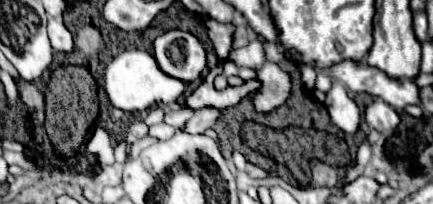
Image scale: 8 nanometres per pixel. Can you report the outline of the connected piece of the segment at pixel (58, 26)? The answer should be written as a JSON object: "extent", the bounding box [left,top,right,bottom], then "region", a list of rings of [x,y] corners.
{"extent":[49,18,75,52],"region":[[[55,18],[49,20],[49,40],[51,40],[51,46],[55,52],[73,52],[73,48],[75,48],[71,32],[65,28],[63,22],[59,22]]]}

